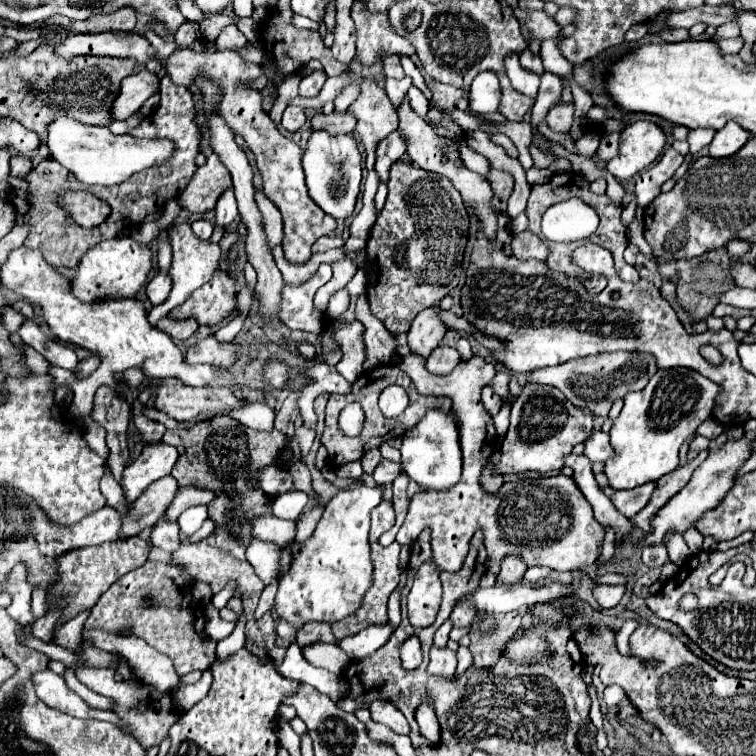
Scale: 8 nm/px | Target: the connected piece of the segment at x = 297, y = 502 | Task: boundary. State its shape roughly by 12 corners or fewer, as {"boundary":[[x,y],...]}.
{"boundary":[[300,490],[274,498],[272,516],[298,520],[308,504]]}

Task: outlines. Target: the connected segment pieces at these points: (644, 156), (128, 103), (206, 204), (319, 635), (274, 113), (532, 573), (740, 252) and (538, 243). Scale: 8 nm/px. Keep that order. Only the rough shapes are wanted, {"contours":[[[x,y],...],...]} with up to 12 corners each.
{"contours":[[[646,120],[620,132],[620,152],[606,162],[616,180],[648,168],[666,144]],[[156,74],[122,80],[112,120],[130,118],[156,92]],[[218,156],[194,172],[178,194],[182,210],[204,214],[230,186]],[[304,624],[298,630],[300,648],[314,642],[334,642],[330,624]],[[299,75],[287,77],[278,86],[270,120],[280,124],[289,101],[298,96]],[[528,566],[524,580],[538,584],[552,572],[548,568]],[[738,238],[726,244],[732,258],[744,256],[750,248],[746,240]],[[530,230],[512,240],[518,260],[546,262],[548,246]]]}

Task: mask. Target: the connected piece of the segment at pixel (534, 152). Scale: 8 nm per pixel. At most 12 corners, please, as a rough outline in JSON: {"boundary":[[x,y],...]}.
{"boundary":[[528,146],[536,168],[548,168],[554,162],[552,154]]}

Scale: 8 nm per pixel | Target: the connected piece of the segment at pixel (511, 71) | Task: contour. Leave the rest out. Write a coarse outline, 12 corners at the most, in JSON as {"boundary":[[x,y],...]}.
{"boundary":[[506,58],[506,72],[518,92],[536,100],[540,78]]}

